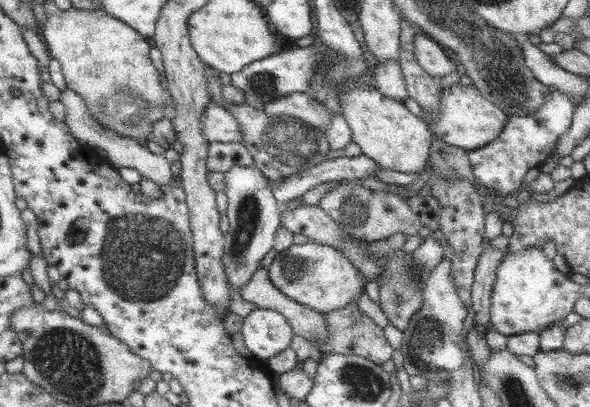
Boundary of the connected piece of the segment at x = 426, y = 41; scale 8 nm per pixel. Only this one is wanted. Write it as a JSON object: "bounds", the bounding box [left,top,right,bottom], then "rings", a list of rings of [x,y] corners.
{"bounds":[413,32,456,79],"rings":[[[416,32],[413,44],[416,64],[426,75],[438,79],[456,70],[455,65],[444,56],[444,48],[433,42],[426,34]]]}

